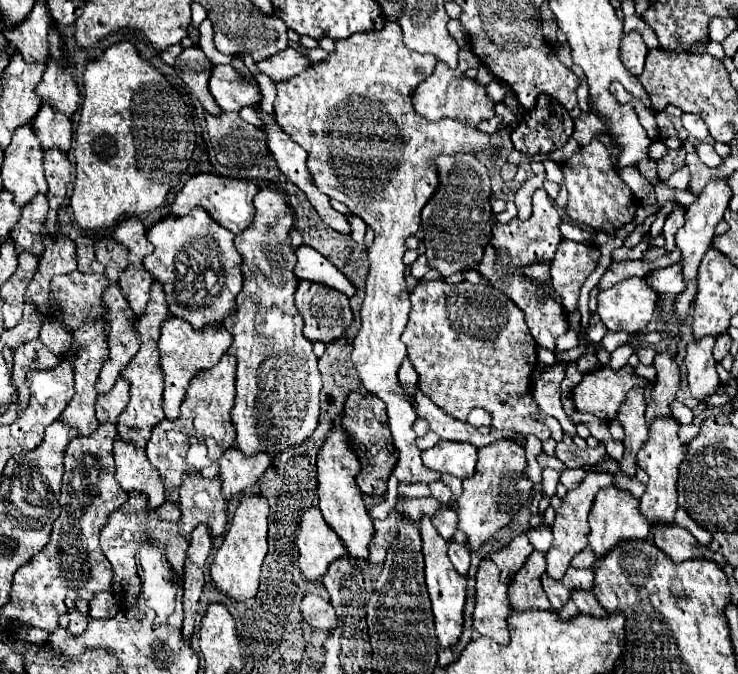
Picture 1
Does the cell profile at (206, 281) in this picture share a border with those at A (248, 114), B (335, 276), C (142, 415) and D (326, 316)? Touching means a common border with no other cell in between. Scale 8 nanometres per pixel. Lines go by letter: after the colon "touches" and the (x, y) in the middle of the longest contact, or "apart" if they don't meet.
A: apart
B: apart
C: touches (164, 294)
D: apart

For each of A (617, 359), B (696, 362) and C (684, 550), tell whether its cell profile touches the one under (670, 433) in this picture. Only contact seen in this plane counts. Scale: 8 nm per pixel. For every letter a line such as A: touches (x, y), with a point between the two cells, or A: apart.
A: apart
B: apart
C: touches (662, 523)

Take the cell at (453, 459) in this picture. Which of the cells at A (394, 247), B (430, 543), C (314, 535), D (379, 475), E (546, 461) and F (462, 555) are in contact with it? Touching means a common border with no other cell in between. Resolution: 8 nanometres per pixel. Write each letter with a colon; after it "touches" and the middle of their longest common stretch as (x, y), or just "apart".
A: touches (428, 466)
B: apart
C: apart
D: apart
E: apart
F: apart

